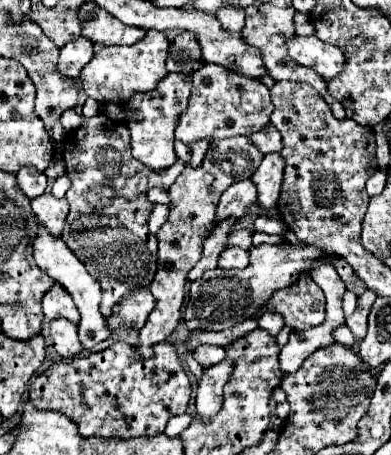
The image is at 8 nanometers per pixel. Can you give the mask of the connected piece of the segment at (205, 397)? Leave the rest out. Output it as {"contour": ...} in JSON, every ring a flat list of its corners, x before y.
{"contour":[[227,355,223,363,217,363,215,367,207,367,203,371,203,377,199,379,197,387,197,415,199,417,213,417,219,413,219,407,223,403,223,387,231,379,231,357]]}

